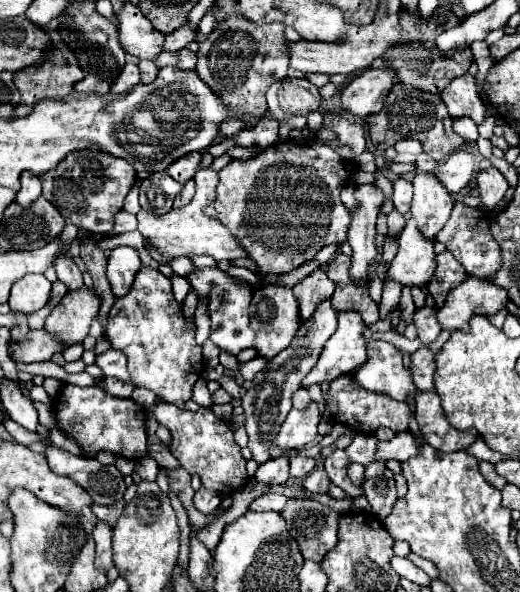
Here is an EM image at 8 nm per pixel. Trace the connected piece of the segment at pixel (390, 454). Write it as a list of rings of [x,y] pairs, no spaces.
[[[400,432],[396,434],[392,440],[388,442],[378,442],[378,450],[376,450],[376,460],[408,460],[412,456],[418,456],[420,446],[416,442],[416,438],[410,432]]]

